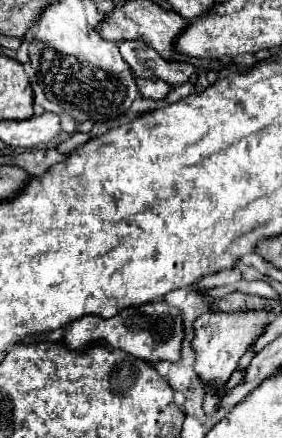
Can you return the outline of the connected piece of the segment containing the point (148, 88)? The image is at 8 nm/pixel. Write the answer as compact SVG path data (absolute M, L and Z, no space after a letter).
M136 80L136 82L142 92L140 96L150 98L150 100L164 100L168 96L168 92L172 90L172 86L162 80Z

